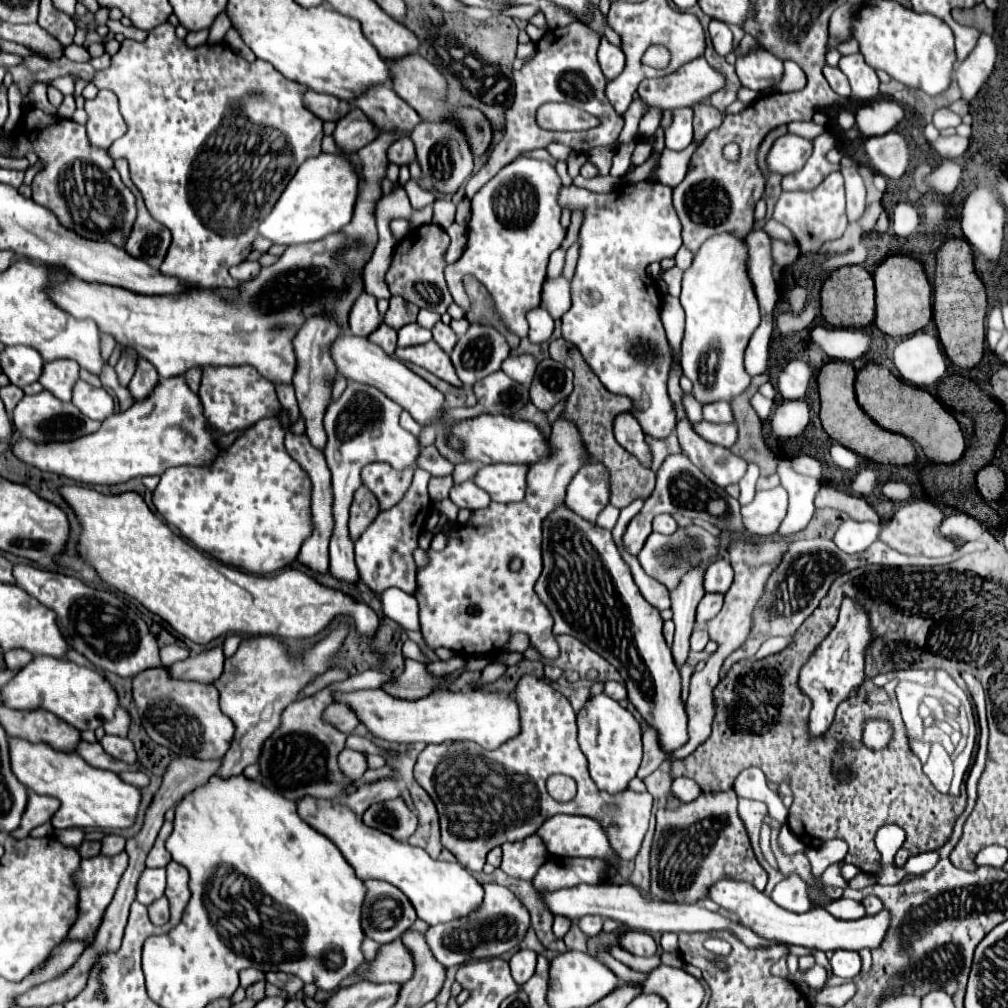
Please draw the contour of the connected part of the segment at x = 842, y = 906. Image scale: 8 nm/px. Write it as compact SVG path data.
M844 897L838 901L826 903L826 911L838 919L860 919L866 915L866 907L860 901L844 899Z

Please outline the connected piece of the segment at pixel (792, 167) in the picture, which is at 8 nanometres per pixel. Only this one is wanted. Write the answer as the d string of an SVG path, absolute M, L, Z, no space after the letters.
M782 135L774 141L766 163L770 173L788 175L800 171L812 153L812 141L798 135Z

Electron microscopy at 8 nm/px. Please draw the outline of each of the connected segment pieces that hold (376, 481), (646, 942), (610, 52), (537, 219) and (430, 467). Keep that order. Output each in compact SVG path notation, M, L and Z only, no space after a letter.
M370 463L362 469L364 485L378 497L382 509L396 505L410 487L414 469L396 471L388 463Z
M624 931L624 933L620 933L618 941L632 955L652 957L652 955L656 955L656 949L658 949L654 939L648 933L642 933L642 931Z
M602 39L600 47L598 47L598 63L602 67L604 77L608 81L612 81L624 69L624 53L622 53L620 47L612 45L608 39Z
M518 157L474 195L466 251L454 265L446 267L448 289L466 313L470 311L470 299L462 279L466 273L472 273L492 295L494 309L508 331L520 339L528 337L526 313L540 305L548 257L566 237L566 229L560 223L560 189L562 179L554 165L532 157Z
M428 445L422 449L422 453L418 457L418 467L426 469L434 477L446 477L446 475L452 475L452 471L454 471L454 463L448 461L446 457L442 457L434 445Z

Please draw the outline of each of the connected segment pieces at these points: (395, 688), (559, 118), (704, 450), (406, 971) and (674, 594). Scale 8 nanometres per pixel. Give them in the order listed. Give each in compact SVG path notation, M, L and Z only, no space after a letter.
M406 659L404 673L400 677L384 683L382 691L390 693L392 697L398 697L398 699L422 699L422 697L434 693L440 683L444 683L444 689L450 689L456 679L458 677L452 677L452 675L444 675L444 677L432 675L432 673L428 673L426 665Z
M546 103L538 109L538 125L552 131L586 131L599 123L594 115L566 103Z
M680 421L676 425L676 433L680 439L680 447L684 455L716 485L726 487L730 483L738 483L746 473L746 461L734 455L730 449L720 445L712 445L704 441L688 421Z
M396 939L380 947L378 957L372 961L370 973L364 979L372 983L404 983L414 973L414 961L402 939Z
M706 563L692 567L680 579L680 585L670 591L672 613L674 613L672 621L676 623L672 655L678 667L684 667L690 653L690 635L696 625L696 605L704 597L704 571Z

